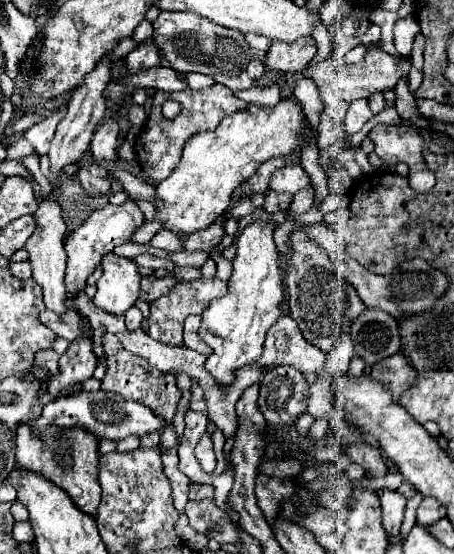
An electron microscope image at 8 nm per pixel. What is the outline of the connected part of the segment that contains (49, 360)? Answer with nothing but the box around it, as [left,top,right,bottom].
[34,350,58,376]

